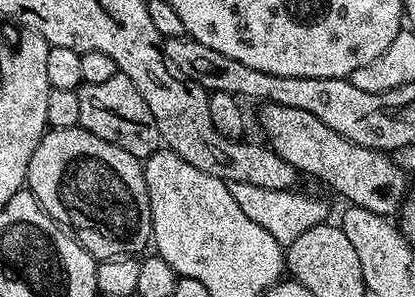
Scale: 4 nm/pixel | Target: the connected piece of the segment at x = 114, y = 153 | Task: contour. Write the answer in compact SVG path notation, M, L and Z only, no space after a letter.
M56 127L47 130L40 145L36 145L36 153L32 153L26 183L38 204L50 214L54 222L69 229L95 260L118 259L121 255L137 256L138 251L145 252L151 246L150 202L142 176L142 163L132 157L132 153L124 153L124 149L88 133L84 128Z

